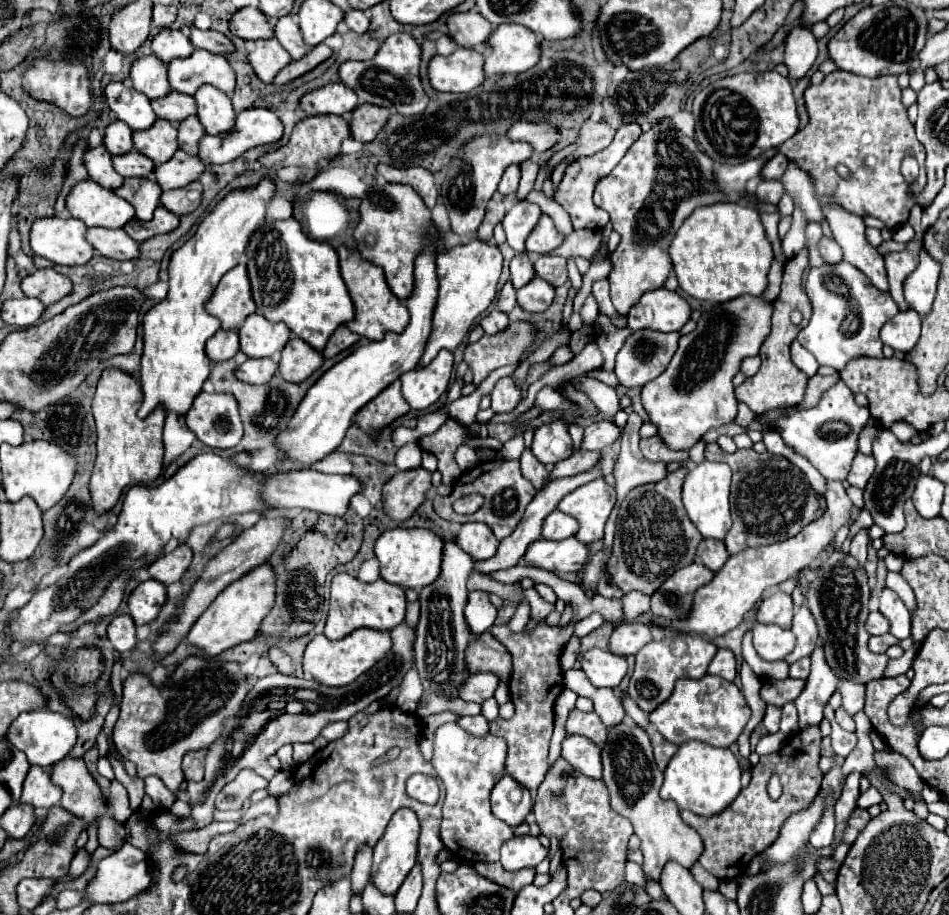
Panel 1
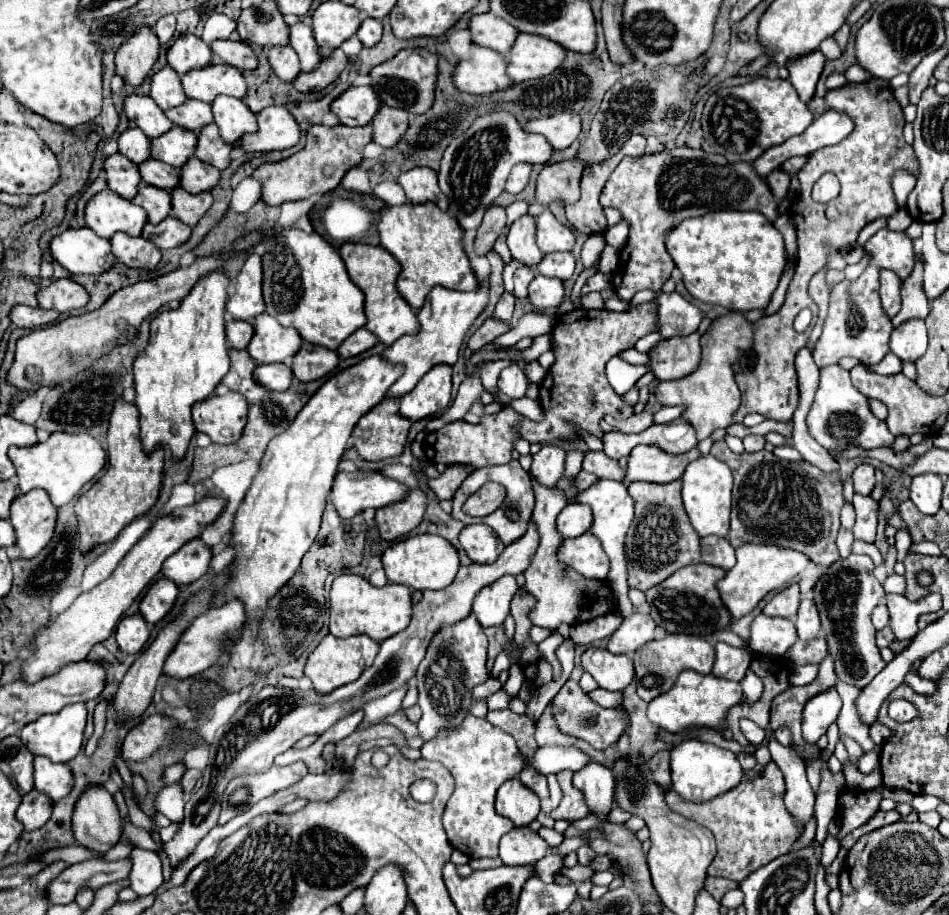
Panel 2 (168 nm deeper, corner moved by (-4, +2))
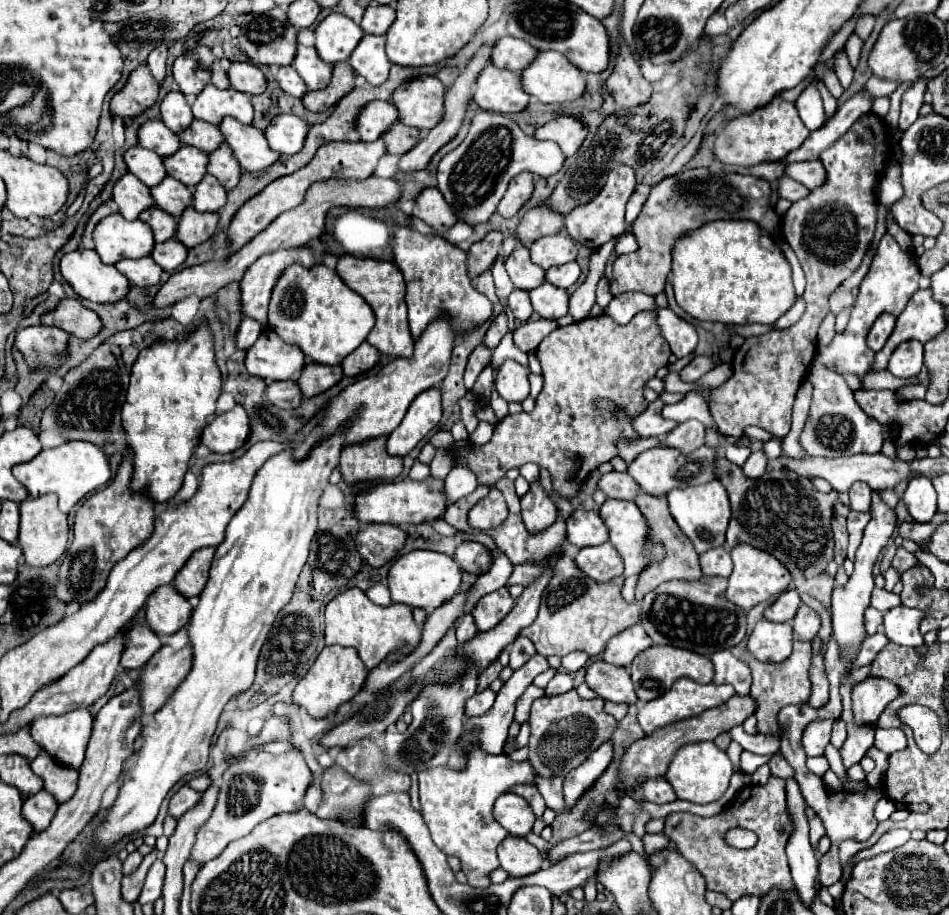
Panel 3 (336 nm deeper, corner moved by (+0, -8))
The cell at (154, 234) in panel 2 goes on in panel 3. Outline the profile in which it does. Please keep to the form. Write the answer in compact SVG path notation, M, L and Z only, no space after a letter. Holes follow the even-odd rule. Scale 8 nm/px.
M170 238L170 242L158 242L150 256L162 270L174 272L174 268L184 264L186 254L188 254L188 248L182 246L182 242L178 242L176 238Z

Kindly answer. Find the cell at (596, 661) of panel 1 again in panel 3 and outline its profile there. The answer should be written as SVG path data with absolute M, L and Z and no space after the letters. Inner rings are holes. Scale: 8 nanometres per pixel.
M604 660L592 662L586 668L586 684L604 700L626 702L626 704L638 702L628 670L608 664Z

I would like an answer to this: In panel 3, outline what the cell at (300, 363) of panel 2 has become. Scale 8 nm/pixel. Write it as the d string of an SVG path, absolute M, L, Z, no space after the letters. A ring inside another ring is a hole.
M310 362L302 368L302 374L296 380L296 384L300 386L304 398L312 398L312 396L332 388L340 378L342 378L340 366L322 366L322 364Z

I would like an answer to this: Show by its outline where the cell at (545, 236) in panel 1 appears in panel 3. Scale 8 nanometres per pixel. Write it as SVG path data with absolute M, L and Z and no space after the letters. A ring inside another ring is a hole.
M562 234L542 236L538 238L538 242L532 242L530 256L534 264L548 270L550 266L560 266L560 264L576 260L578 248L574 240L568 236L562 236Z

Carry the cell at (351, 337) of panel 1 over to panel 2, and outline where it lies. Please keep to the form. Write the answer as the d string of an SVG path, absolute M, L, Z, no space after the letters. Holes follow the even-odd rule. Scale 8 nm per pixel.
M360 328L358 332L354 332L352 336L348 336L348 338L342 342L342 348L338 348L338 356L340 356L340 358L358 356L358 354L370 350L376 342L378 342L378 338L376 338L372 332L368 332L366 328Z

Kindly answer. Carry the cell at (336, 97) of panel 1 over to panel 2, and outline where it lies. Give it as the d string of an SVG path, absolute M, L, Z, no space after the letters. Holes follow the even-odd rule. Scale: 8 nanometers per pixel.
M352 86L332 104L332 112L346 126L366 126L380 108L380 94L372 86Z

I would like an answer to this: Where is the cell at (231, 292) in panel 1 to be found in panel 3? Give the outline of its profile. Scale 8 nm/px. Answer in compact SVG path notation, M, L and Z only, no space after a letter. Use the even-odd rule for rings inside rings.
M292 248L264 254L244 272L240 280L240 310L244 318L254 318L266 326L270 292L282 270L294 262L300 262L306 268L318 264L306 248Z

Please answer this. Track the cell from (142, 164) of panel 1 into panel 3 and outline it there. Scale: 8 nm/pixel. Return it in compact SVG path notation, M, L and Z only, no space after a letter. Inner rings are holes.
M166 176L158 186L152 186L150 194L152 194L156 206L172 216L180 216L182 210L192 204L190 188L172 176Z

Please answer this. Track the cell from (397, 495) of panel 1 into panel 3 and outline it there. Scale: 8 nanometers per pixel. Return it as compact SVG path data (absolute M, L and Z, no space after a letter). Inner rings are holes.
M366 524L356 536L356 548L370 566L378 568L398 556L406 538L408 532L400 526Z

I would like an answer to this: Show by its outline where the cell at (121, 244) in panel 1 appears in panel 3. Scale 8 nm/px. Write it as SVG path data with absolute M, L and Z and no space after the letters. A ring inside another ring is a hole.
M146 256L146 258L138 258L138 260L122 260L116 262L116 270L122 272L134 286L154 286L160 280L162 270L158 268L158 264Z

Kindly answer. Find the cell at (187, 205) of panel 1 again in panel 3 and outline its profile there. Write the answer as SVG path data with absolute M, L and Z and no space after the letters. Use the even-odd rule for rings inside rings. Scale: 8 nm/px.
M188 206L178 218L176 238L184 246L194 248L206 242L216 232L216 224L218 224L218 214L198 214L198 210Z

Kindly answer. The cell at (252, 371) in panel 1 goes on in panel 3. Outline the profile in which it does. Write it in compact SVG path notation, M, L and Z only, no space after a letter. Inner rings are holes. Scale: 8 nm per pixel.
M276 380L276 382L268 382L266 400L274 402L274 406L278 408L296 408L302 402L302 394L296 382Z

